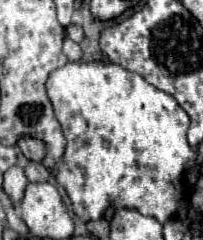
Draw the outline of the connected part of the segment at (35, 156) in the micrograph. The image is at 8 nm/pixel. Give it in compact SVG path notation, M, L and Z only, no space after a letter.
M20 139L18 141L18 147L20 147L20 151L24 153L26 159L30 159L34 163L42 163L44 151L46 151L42 141L38 141L38 139Z

